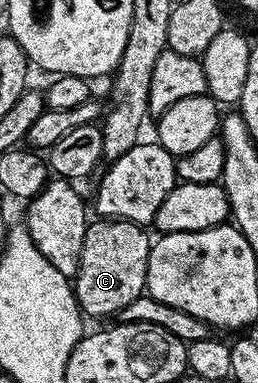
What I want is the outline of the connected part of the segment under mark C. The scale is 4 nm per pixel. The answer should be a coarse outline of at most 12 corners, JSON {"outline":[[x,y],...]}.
{"outline":[[121,218],[85,228],[82,315],[120,315],[146,293],[151,238]]}

